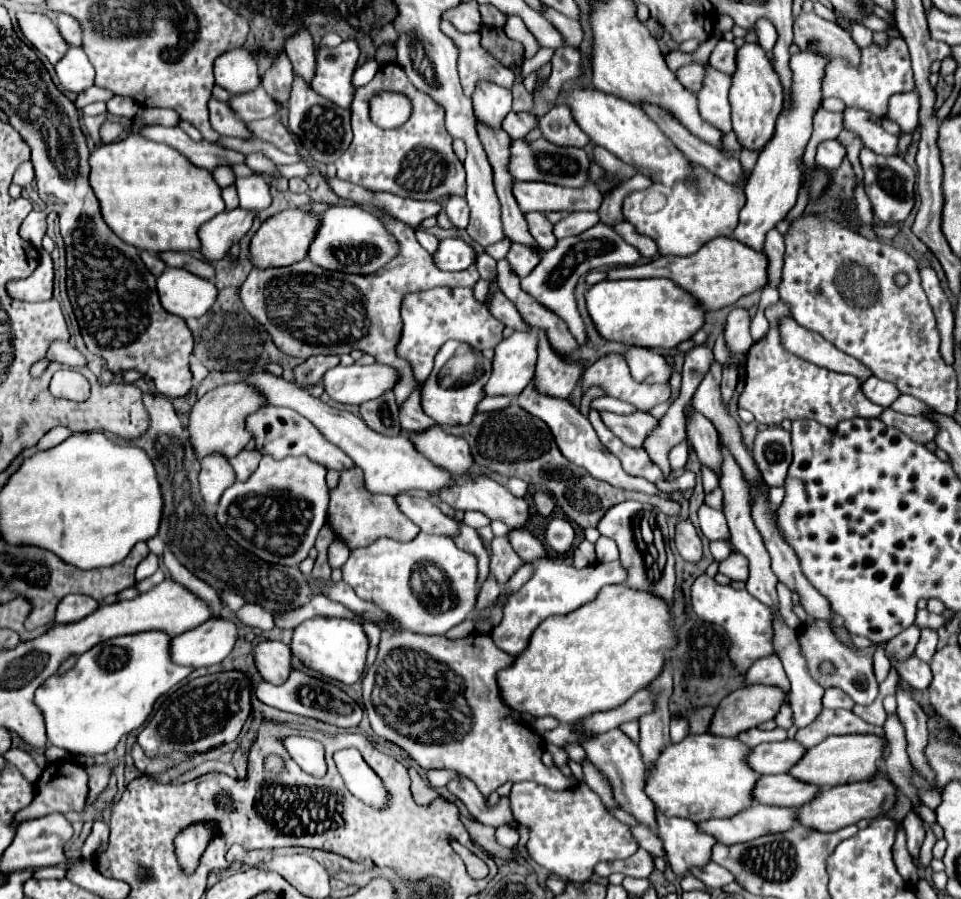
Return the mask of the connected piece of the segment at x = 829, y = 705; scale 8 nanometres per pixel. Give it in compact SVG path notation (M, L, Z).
M827 689L823 695L825 709L851 709L855 703L841 689Z

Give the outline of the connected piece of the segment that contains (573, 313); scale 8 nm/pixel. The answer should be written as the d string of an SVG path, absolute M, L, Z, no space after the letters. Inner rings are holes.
M597 223L595 227L591 227L589 231L577 235L577 237L561 239L557 243L557 247L547 251L543 255L541 263L525 279L521 279L523 281L521 287L525 287L525 291L529 291L529 295L533 295L545 307L555 311L569 325L569 331L573 333L573 337L579 343L585 343L585 325L581 321L581 315L577 313L577 305L575 305L575 297L573 297L573 287L575 287L577 279L593 269L637 265L641 259L643 257L641 257L639 249L629 245L611 225Z

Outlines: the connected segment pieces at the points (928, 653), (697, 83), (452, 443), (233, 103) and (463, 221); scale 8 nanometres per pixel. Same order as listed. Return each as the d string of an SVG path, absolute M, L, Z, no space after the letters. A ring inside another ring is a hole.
M923 629L923 631L921 631L921 639L919 639L917 647L915 647L915 655L917 655L921 661L929 663L929 661L933 659L935 651L937 651L937 631L933 631L933 629Z
M691 63L691 65L679 67L675 75L677 75L679 83L681 83L685 89L689 89L689 91L695 93L697 89L701 89L701 79L703 79L703 75L705 75L705 69L703 69L699 63Z
M433 425L425 431L409 435L415 449L433 461L435 465L451 471L453 475L469 473L473 465L473 457L469 453L469 445L461 437L453 437L443 433L439 425Z
M257 87L249 93L231 95L231 99L227 103L235 111L235 115L245 123L263 119L263 117L271 117L279 111L277 103L273 103L273 99L269 99L269 95L265 93L263 87Z
M449 197L445 203L445 213L457 229L465 229L469 223L469 205L463 197Z

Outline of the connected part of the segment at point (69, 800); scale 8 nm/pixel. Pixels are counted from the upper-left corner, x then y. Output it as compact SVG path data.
M51 763L45 767L35 787L35 799L25 811L21 811L21 815L17 815L17 823L49 813L83 811L87 773L77 763Z

